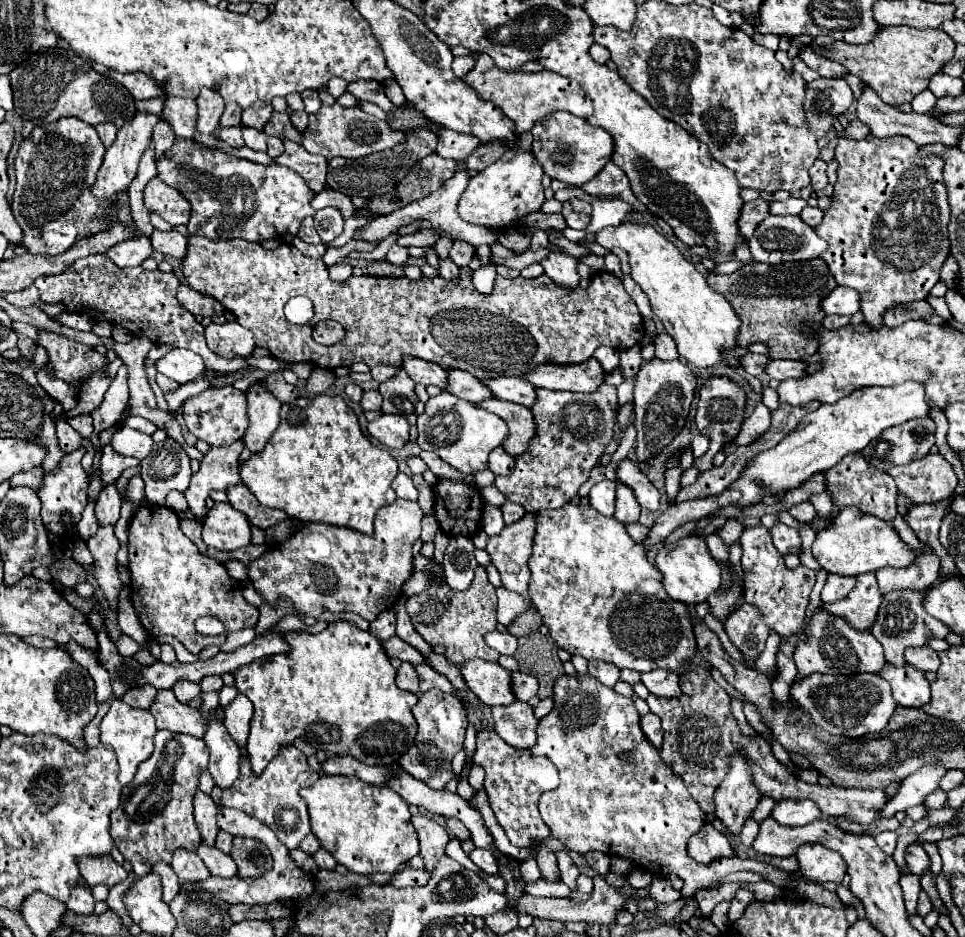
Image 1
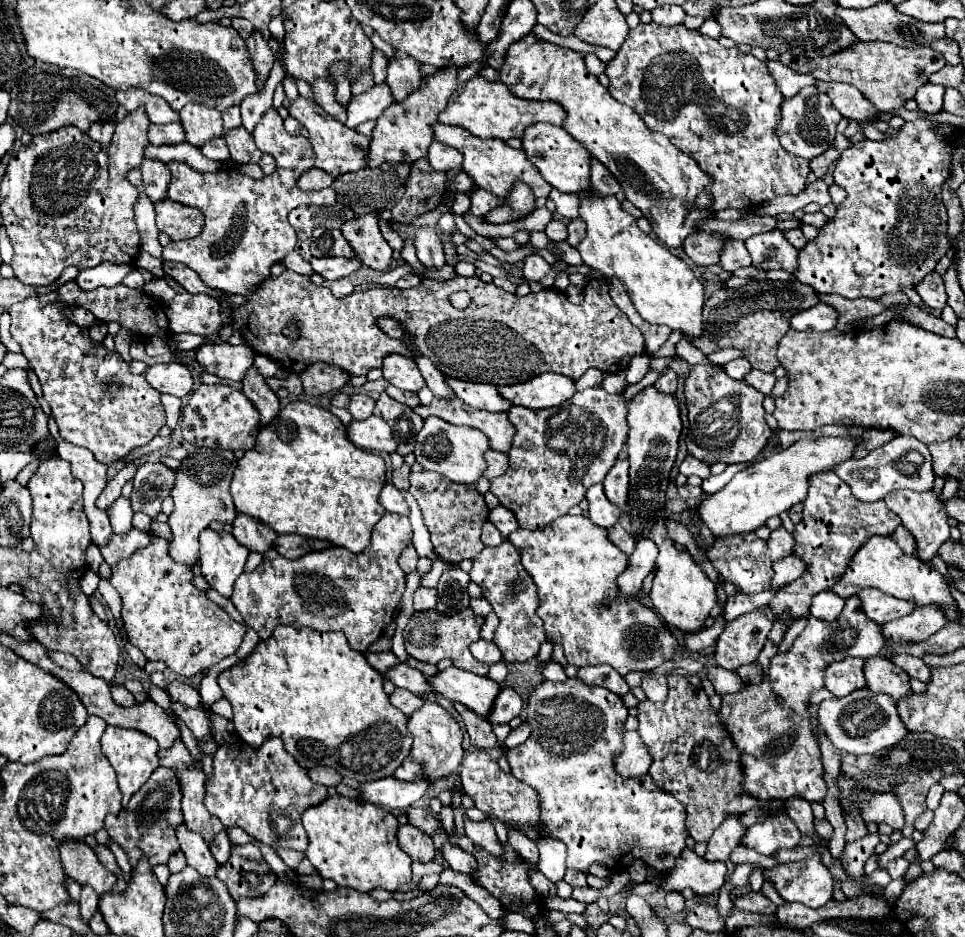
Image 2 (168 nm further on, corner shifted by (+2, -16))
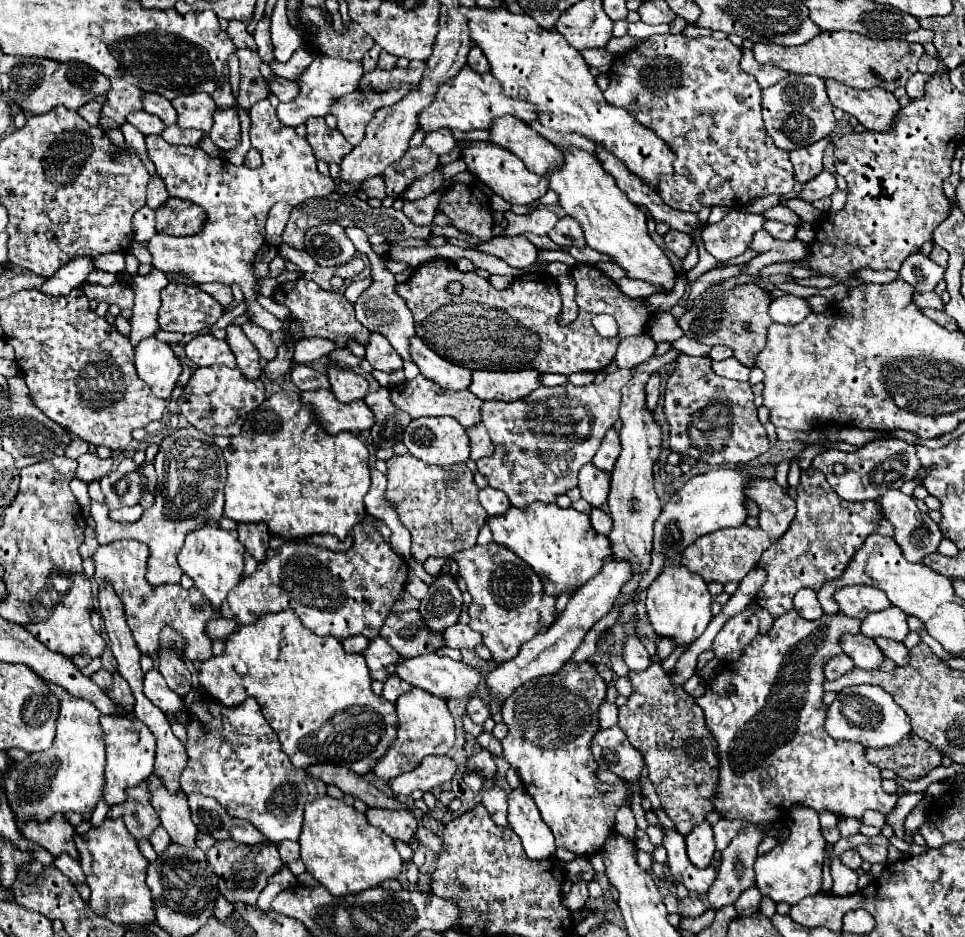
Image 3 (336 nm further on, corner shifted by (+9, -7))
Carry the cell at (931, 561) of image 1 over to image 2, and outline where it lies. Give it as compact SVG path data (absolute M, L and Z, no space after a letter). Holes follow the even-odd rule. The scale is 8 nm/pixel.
M865 588L859 594L861 600L861 610L865 612L865 616L877 624L885 624L891 620L897 620L909 612L913 612L913 604L905 602L905 600L897 600L877 588Z

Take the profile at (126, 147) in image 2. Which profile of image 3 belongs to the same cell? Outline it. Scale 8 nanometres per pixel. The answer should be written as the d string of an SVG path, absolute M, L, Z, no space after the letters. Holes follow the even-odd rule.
M110 79L112 87L108 91L108 101L102 107L100 127L120 129L126 123L128 113L142 109L142 91L124 79Z

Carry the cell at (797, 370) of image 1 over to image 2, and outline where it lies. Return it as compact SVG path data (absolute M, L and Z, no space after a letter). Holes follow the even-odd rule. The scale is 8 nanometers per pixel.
M751 370L749 376L745 376L745 382L767 396L773 390L775 376L773 374L767 374L767 372L761 372L761 370Z

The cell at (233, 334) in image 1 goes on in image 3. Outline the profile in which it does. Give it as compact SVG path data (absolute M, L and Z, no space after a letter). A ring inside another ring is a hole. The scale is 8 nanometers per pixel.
M210 333L196 335L194 339L190 339L184 351L186 351L186 357L198 367L210 367L216 363L226 365L230 369L236 367L236 357L230 345L226 343L226 339L216 339Z

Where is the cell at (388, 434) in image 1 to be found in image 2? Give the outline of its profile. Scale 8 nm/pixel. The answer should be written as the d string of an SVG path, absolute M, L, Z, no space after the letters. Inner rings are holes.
M369 416L365 420L351 420L347 424L347 436L357 448L379 454L391 454L397 448L389 424L379 416Z

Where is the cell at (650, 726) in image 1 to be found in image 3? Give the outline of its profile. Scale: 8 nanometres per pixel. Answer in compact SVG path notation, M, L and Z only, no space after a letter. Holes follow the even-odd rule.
M618 725L598 731L590 747L600 769L608 769L624 779L638 779L646 765L642 753L630 745L626 733Z

